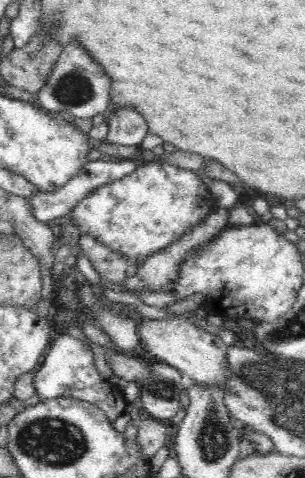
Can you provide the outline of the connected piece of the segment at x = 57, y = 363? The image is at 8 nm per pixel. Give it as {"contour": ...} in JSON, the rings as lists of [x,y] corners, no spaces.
{"contour":[[[65,333],[55,334],[53,342],[45,353],[41,364],[34,371],[34,386],[36,395],[45,399],[64,397],[87,401],[99,407],[107,417],[109,423],[115,422],[121,414],[126,412],[129,402],[122,394],[122,390],[115,386],[114,381],[103,380],[93,365],[93,352],[85,342],[80,342]]]}

